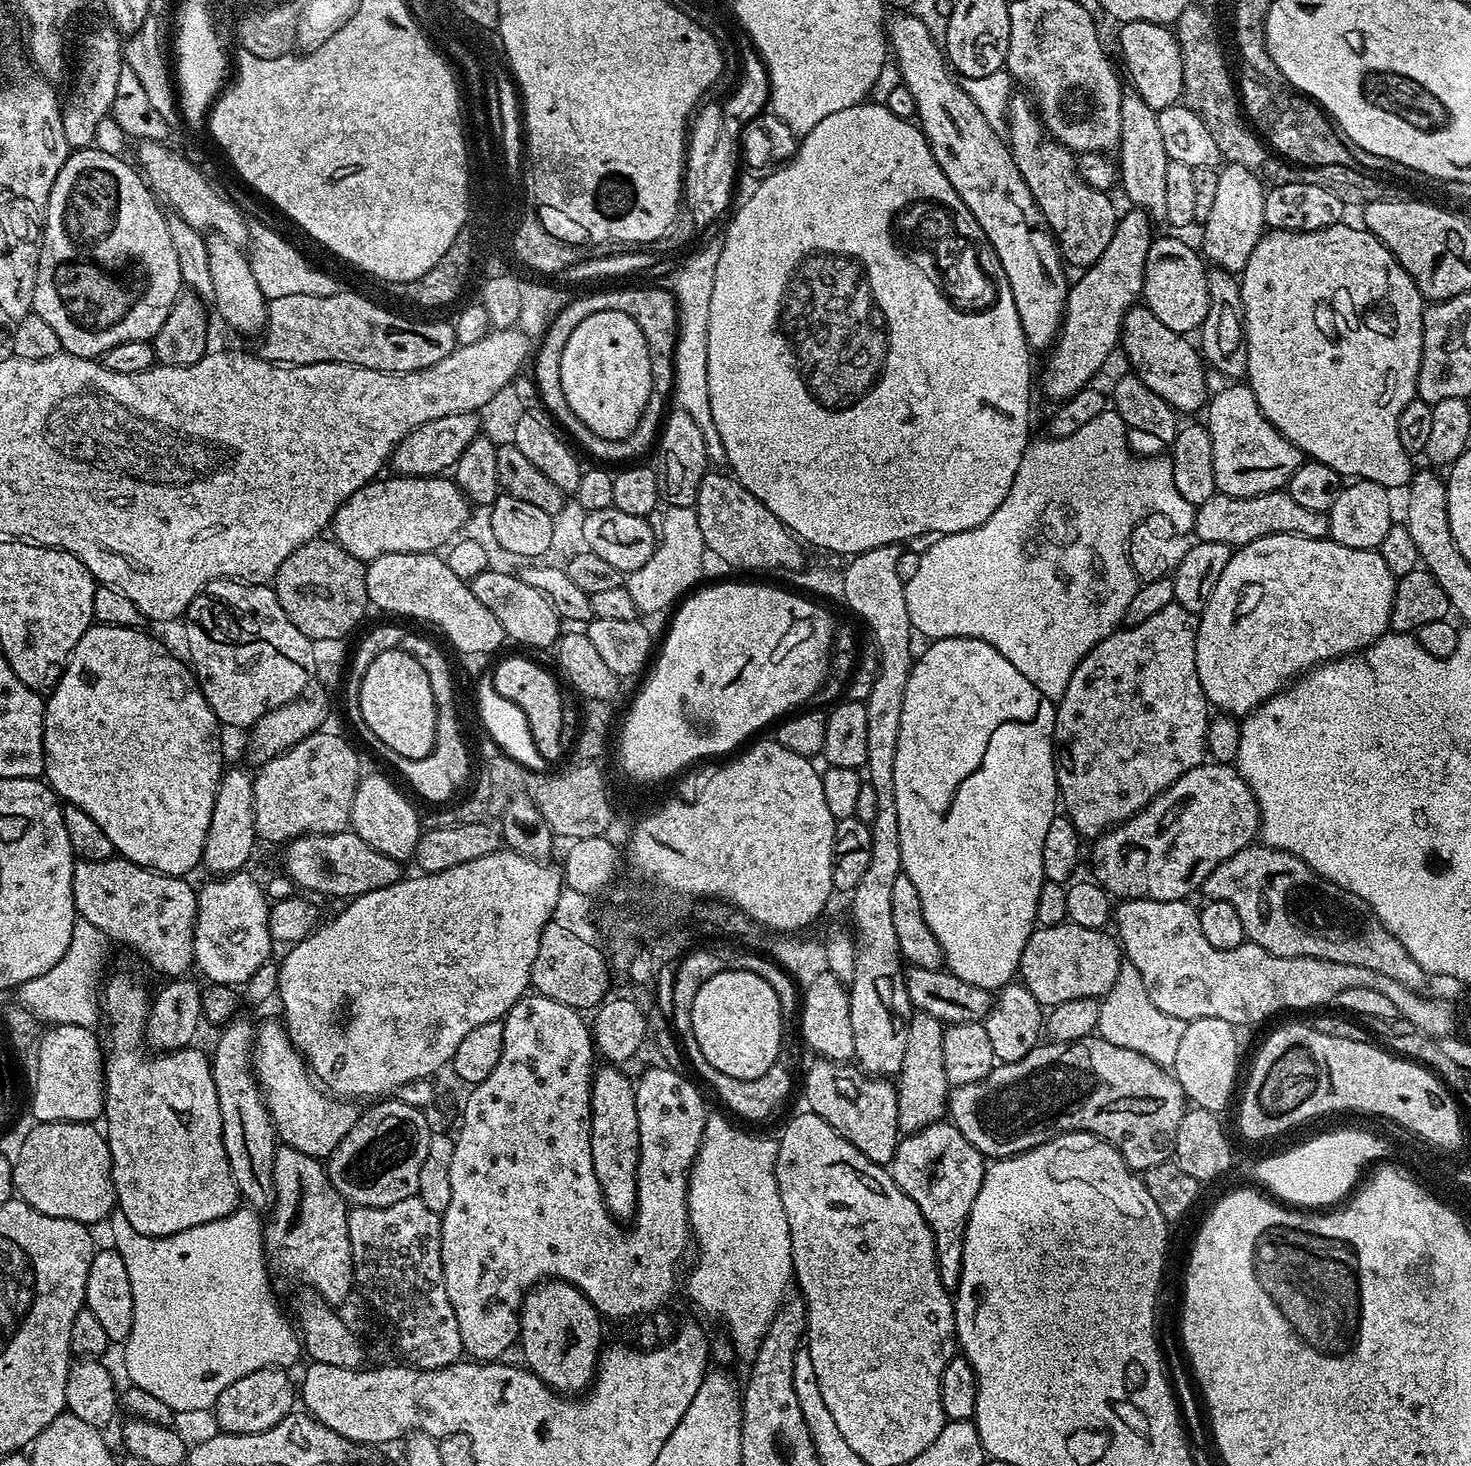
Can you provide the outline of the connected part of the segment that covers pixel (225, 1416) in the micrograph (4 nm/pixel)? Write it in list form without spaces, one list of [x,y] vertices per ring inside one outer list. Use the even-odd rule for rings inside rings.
[[[263,1368],[254,1370],[254,1374],[246,1374],[246,1378],[238,1378],[238,1382],[230,1382],[222,1394],[218,1394],[214,1415],[220,1425],[219,1431],[233,1432],[234,1434],[258,1434],[268,1430],[275,1423],[293,1411],[297,1403],[298,1392],[294,1387],[294,1380],[288,1377],[289,1373],[283,1368]]]

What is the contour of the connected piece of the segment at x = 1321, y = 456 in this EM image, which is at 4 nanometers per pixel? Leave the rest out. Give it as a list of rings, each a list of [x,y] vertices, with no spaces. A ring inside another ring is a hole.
[[[1348,222],[1332,224],[1328,228],[1322,230],[1310,230],[1309,232],[1287,232],[1286,230],[1268,230],[1260,237],[1258,246],[1254,246],[1254,250],[1250,254],[1250,262],[1246,262],[1243,272],[1238,276],[1242,306],[1244,307],[1244,343],[1248,349],[1248,369],[1246,373],[1246,383],[1252,389],[1254,398],[1258,398],[1258,406],[1262,410],[1262,414],[1271,422],[1275,428],[1282,433],[1287,440],[1300,449],[1305,457],[1322,462],[1326,466],[1330,466],[1334,471],[1339,472],[1344,478],[1359,478],[1369,480],[1370,482],[1378,482],[1383,488],[1395,490],[1395,488],[1403,489],[1409,483],[1414,475],[1414,467],[1412,468],[1413,457],[1404,449],[1402,442],[1398,438],[1398,418],[1402,414],[1402,410],[1410,403],[1411,400],[1417,399],[1416,379],[1418,378],[1418,370],[1420,369],[1420,359],[1422,358],[1422,338],[1424,337],[1424,309],[1426,301],[1420,295],[1418,286],[1414,286],[1414,282],[1410,278],[1410,274],[1406,274],[1406,270],[1402,270],[1400,263],[1394,258],[1394,254],[1390,254],[1390,250],[1386,247],[1374,233],[1368,231],[1363,226],[1351,228]]]

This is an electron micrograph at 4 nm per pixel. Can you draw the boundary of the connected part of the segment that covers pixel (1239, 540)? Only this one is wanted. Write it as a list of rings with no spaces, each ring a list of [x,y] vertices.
[[[1286,490],[1257,496],[1228,496],[1217,491],[1216,495],[1206,498],[1206,502],[1202,502],[1196,509],[1194,536],[1199,542],[1222,542],[1239,546],[1274,534],[1325,539],[1328,536],[1328,513],[1298,506],[1298,502],[1294,502]]]

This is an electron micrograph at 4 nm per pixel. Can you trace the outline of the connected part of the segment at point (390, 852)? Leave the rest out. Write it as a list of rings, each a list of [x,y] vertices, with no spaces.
[[[372,772],[361,775],[352,803],[351,831],[358,834],[371,848],[401,862],[411,861],[420,841],[422,820],[416,808],[384,776]]]

